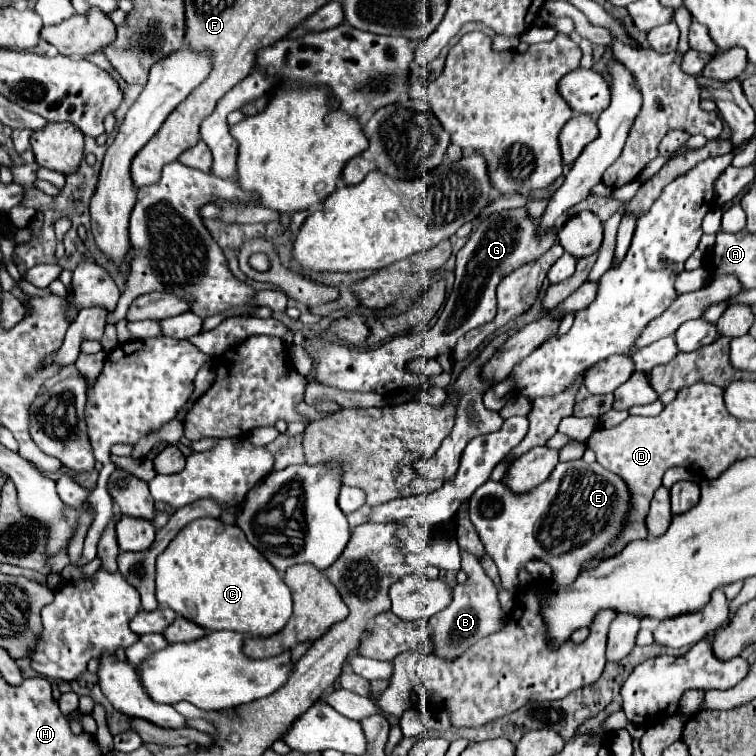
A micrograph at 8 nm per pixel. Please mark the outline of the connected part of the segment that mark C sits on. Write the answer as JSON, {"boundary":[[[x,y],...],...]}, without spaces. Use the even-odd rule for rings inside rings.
{"boundary":[[[197,519],[189,523],[157,559],[157,601],[177,611],[181,617],[209,631],[237,631],[251,637],[269,637],[287,625],[293,605],[291,591],[283,577],[245,541],[237,525],[225,525],[219,519]]]}

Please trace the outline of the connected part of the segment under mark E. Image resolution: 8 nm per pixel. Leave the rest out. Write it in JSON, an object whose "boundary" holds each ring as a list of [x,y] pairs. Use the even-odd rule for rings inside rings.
{"boundary":[[[585,461],[557,463],[555,471],[549,475],[545,483],[521,495],[507,489],[507,485],[503,485],[501,481],[489,479],[473,493],[471,505],[469,505],[471,523],[475,525],[487,555],[499,567],[503,589],[511,593],[517,593],[515,587],[519,587],[519,581],[517,581],[519,567],[523,567],[531,559],[541,559],[549,563],[553,569],[553,579],[561,587],[569,587],[579,575],[581,561],[595,557],[597,553],[601,553],[601,549],[607,549],[607,545],[611,545],[611,541],[621,531],[627,511],[629,511],[629,491],[627,491],[627,485],[621,481],[621,477],[617,477],[615,473],[609,473],[599,463],[589,465]]]}

